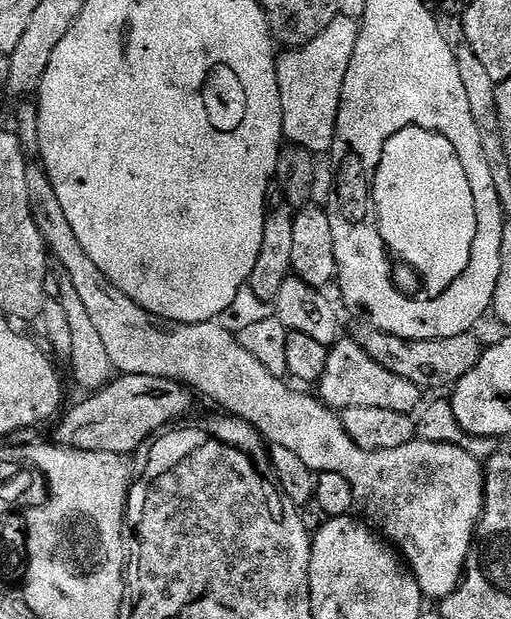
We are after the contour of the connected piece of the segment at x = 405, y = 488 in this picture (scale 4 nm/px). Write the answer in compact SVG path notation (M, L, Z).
M30 165L26 169L26 177L28 179L28 205L32 209L32 217L36 221L36 225L40 229L40 233L46 242L47 252L52 256L53 262L64 269L64 273L68 273L68 277L72 281L73 288L76 289L76 294L80 296L80 301L84 304L84 310L88 313L88 318L92 320L92 326L96 328L98 336L104 345L105 352L112 361L115 372L123 375L143 375L144 377L164 377L171 379L177 383L181 383L183 387L191 392L203 395L206 399L211 399L214 403L219 403L221 410L227 415L234 416L235 419L242 419L245 423L251 423L258 430L259 435L267 444L283 447L291 453L296 453L296 457L300 457L300 461L304 461L304 465L308 465L308 469L312 469L315 473L327 471L328 473L340 473L340 477L344 477L344 481L348 481L348 485L352 485L352 497L354 498L355 508L360 512L361 518L375 532L381 533L397 550L400 552L401 558L404 560L405 566L408 568L414 580L420 585L423 596L427 600L435 599L441 601L458 588L458 583L462 580L462 572L466 570L466 558L470 555L470 549L474 546L474 532L478 530L478 518L482 515L482 490L486 484L484 478L484 467L474 456L473 450L465 451L456 445L444 445L443 443L433 443L432 441L424 441L423 439L415 438L413 443L408 445L400 445L400 449L384 449L383 451L365 451L360 449L360 445L356 445L356 441L352 441L352 437L348 437L348 433L344 433L344 425L340 418L339 412L332 411L330 408L322 404L321 399L313 394L305 395L297 386L291 385L285 378L268 373L264 369L264 365L260 365L260 361L256 361L256 357L252 357L252 353L248 353L246 349L240 346L237 338L230 334L228 329L221 326L218 321L213 323L173 323L167 319L156 317L152 313L148 313L144 309L140 309L140 305L136 305L128 297L124 297L124 293L120 293L120 289L116 289L110 284L106 278L100 273L100 269L96 269L96 265L92 265L92 257L88 257L88 253L84 253L84 249L80 249L80 241L76 241L76 237L72 233L72 225L68 225L68 217L64 217L64 208L60 206L60 200L56 197L56 189L52 189L52 181L46 175L45 167L41 165Z

